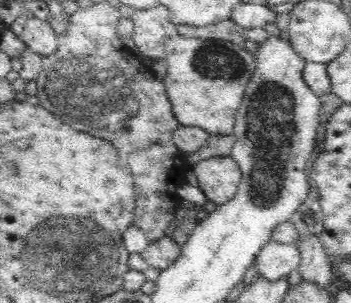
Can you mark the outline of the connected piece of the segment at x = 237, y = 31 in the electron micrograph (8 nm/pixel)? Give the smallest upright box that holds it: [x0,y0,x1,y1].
[177,18,247,46]

